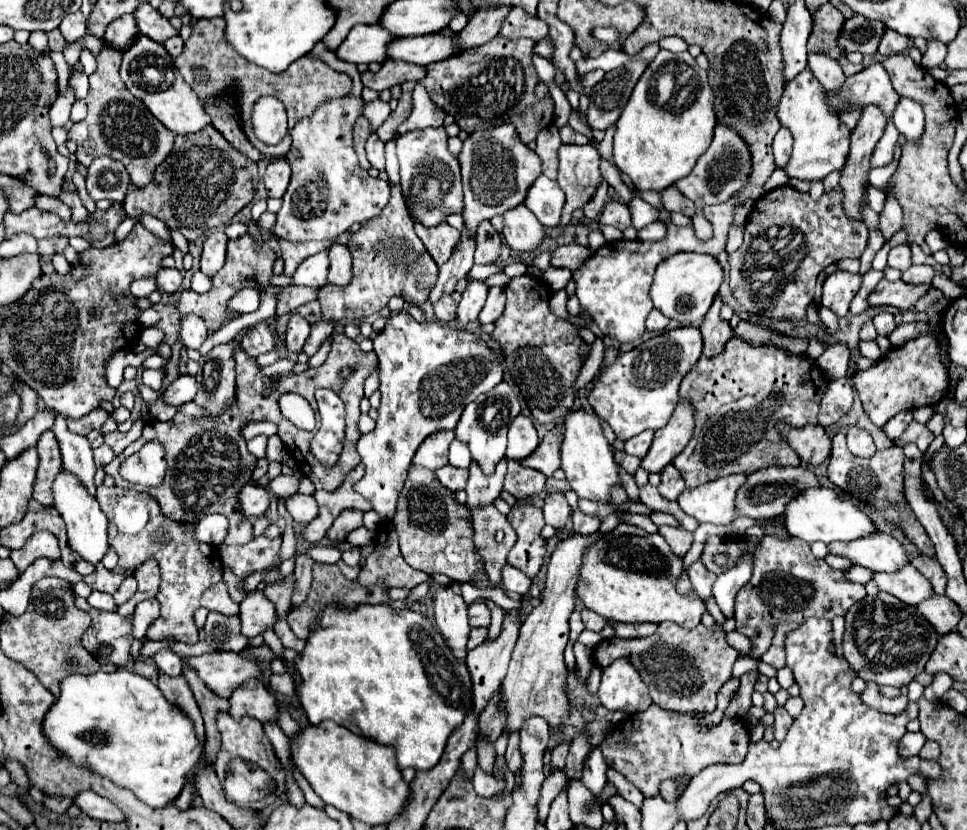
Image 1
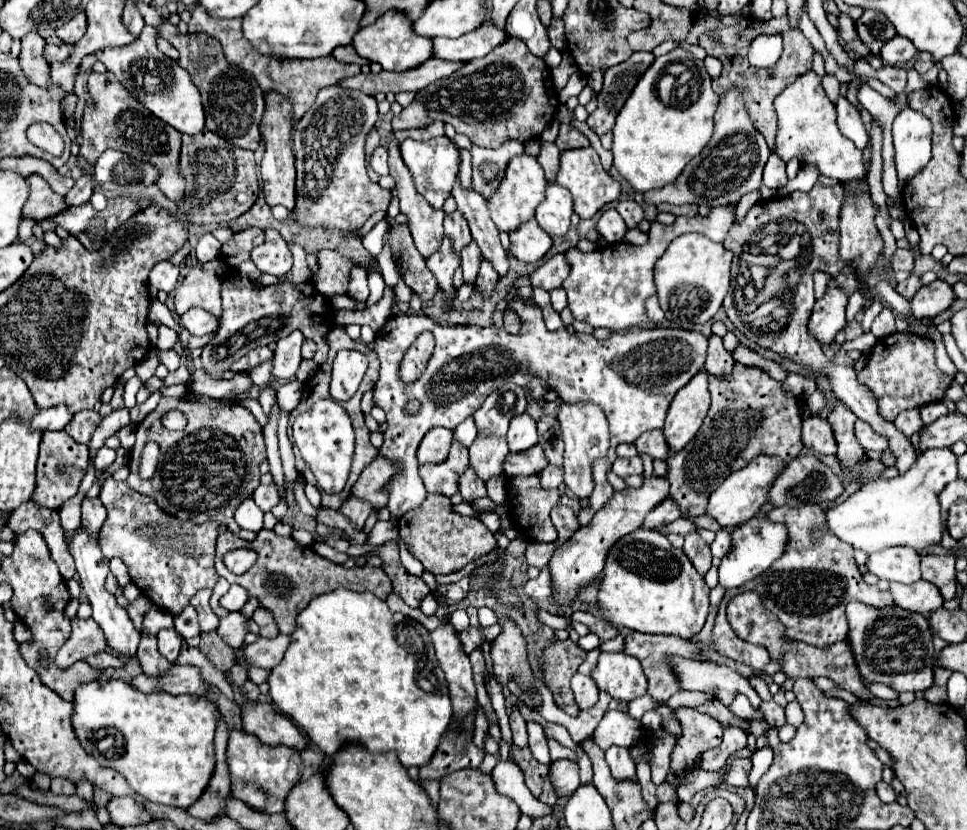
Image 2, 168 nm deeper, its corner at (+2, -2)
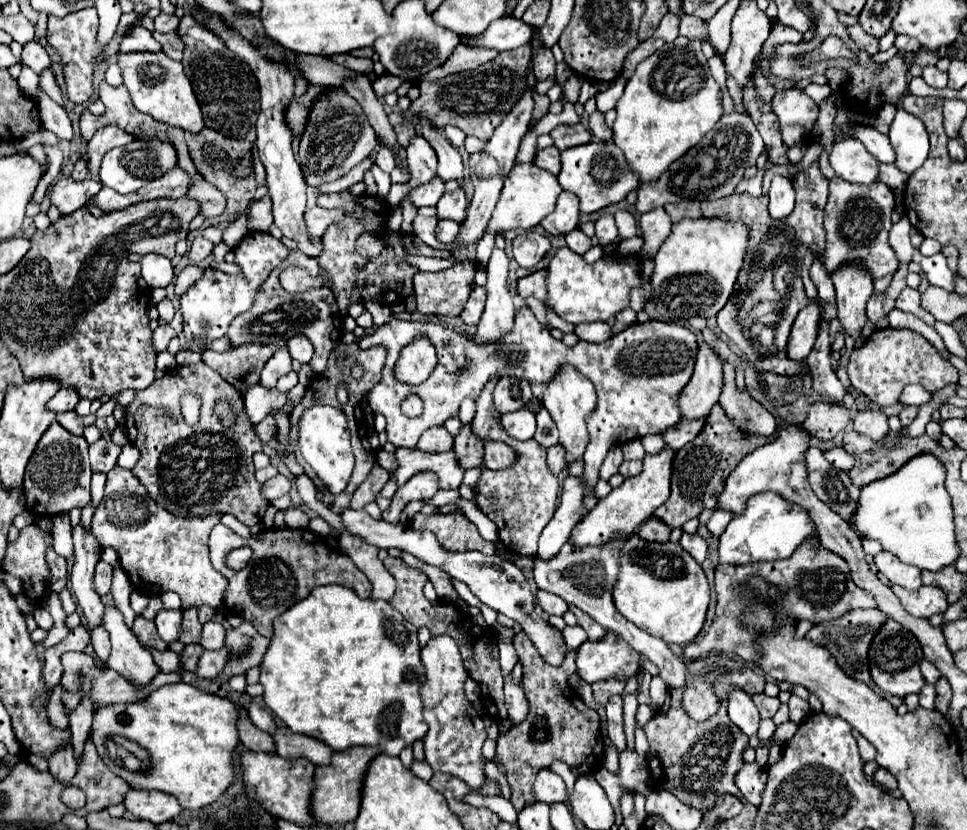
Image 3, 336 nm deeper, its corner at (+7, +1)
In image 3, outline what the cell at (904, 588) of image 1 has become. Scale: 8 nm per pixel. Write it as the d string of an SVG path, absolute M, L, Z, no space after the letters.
M891 586L891 590L901 600L903 608L915 618L931 618L933 614L943 614L949 606L943 590L935 586L921 586L917 592L909 592L901 586Z

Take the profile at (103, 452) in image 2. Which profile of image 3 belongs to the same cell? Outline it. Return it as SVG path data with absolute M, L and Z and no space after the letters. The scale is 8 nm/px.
M99 438L89 446L89 456L91 456L91 470L93 472L103 472L107 474L115 464L121 454L121 446L117 446L113 440Z

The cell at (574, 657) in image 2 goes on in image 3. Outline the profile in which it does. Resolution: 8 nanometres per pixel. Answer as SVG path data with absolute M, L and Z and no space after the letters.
M523 630L515 634L513 644L523 664L523 686L531 710L521 724L513 726L499 738L495 762L503 764L507 782L511 786L511 804L515 810L521 810L523 806L536 802L531 792L535 774L549 768L555 760L565 762L575 776L593 774L595 768L601 768L603 738L599 734L599 714L577 700L579 696L567 684L569 676L575 672L575 652L569 652L563 666L555 668L541 660L537 648Z

